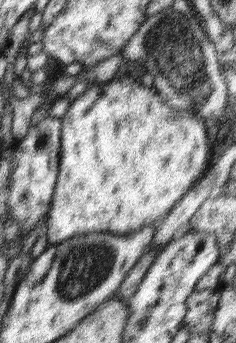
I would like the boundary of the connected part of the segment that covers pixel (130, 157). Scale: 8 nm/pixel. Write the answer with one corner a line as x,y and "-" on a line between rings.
124,77
115,78
104,84
96,84
83,94
74,99
68,110
61,117
61,145
60,162
57,174
57,183
54,189
51,209
47,212
47,242
49,245
64,242
72,236
86,234
87,232
111,232
115,235
129,235
139,231
144,226
157,226
158,223
169,213
169,210
182,198
183,194
202,176
202,171
209,163
208,137
206,136
206,125
200,114
188,111
179,111
169,107
160,93
151,87
143,86
140,79

